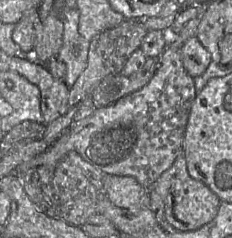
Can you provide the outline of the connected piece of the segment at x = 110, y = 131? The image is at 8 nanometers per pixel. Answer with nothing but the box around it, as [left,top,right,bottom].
[16,45,197,188]

